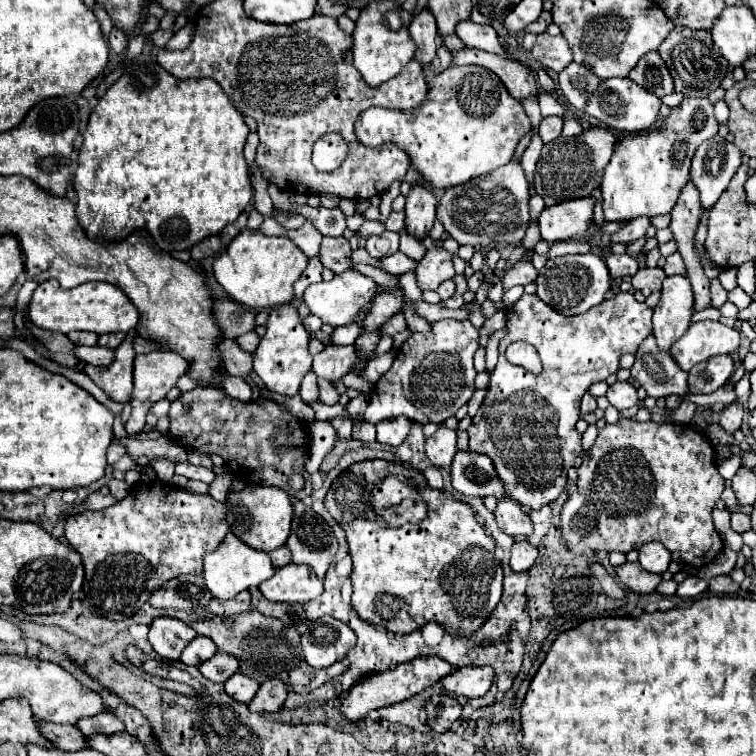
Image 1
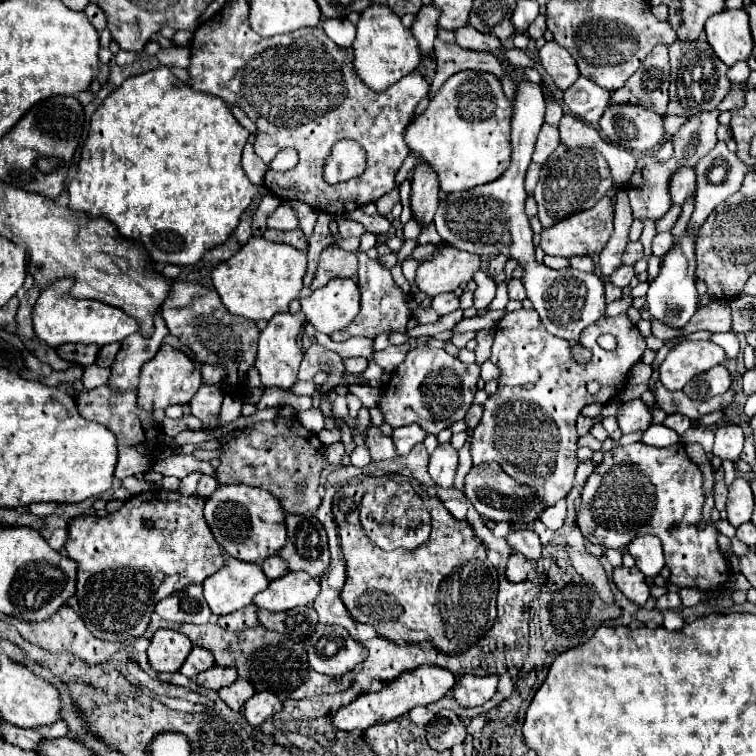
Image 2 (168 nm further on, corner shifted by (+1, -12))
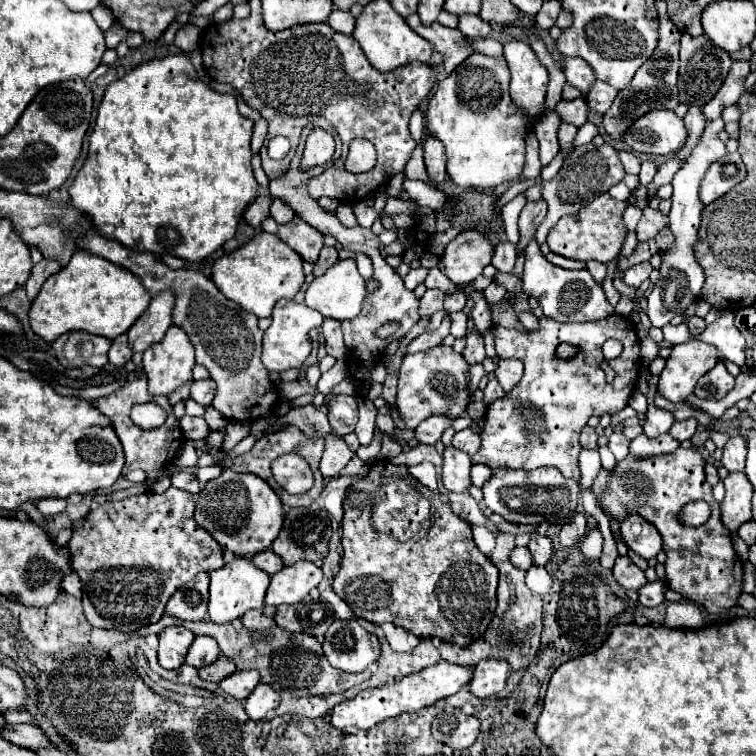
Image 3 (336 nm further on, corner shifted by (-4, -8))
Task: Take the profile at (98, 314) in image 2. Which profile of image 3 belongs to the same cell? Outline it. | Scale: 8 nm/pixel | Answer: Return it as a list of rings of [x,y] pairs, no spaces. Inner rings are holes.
[[[81,250],[75,252],[67,268],[59,270],[43,284],[39,296],[31,304],[29,318],[33,332],[49,344],[71,330],[85,330],[113,340],[135,324],[149,302],[151,294],[127,268],[119,268],[101,256]]]

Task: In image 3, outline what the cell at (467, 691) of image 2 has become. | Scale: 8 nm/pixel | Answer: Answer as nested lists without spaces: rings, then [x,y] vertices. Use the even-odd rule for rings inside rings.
[[[483,660],[475,666],[469,682],[469,692],[477,698],[487,698],[505,688],[509,664],[505,660]]]

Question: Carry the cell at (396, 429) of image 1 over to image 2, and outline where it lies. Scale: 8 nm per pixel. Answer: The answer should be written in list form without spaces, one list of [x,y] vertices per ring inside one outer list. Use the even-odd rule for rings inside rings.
[[[410,424],[410,426],[402,426],[402,428],[396,428],[394,434],[392,434],[392,440],[396,444],[396,450],[400,456],[406,456],[416,444],[424,442],[428,434],[422,432],[422,428],[418,428],[418,424]]]

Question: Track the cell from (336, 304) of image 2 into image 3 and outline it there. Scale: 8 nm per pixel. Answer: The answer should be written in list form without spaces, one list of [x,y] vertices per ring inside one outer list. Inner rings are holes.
[[[347,258],[347,260],[339,260],[339,264],[335,264],[335,268],[329,268],[321,278],[313,280],[313,284],[305,292],[305,304],[309,308],[319,310],[325,318],[343,322],[343,320],[355,318],[361,312],[365,296],[367,296],[367,284],[357,272],[355,260]]]

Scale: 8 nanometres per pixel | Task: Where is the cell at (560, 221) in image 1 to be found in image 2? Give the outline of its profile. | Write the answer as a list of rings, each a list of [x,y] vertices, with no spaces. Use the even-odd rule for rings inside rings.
[[[604,196],[594,208],[578,212],[566,220],[558,222],[556,226],[544,230],[542,240],[540,240],[540,248],[550,256],[562,256],[562,258],[600,254],[612,234],[612,214],[614,214],[612,200],[608,196]]]

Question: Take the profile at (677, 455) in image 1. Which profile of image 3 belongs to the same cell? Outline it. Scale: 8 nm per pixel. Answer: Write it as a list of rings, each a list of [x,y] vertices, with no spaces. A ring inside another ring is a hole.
[[[677,448],[673,454],[661,454],[661,456],[647,456],[647,458],[637,458],[637,456],[627,456],[623,458],[609,474],[609,486],[607,490],[597,498],[599,508],[609,516],[609,520],[625,520],[625,516],[639,514],[647,522],[651,522],[659,534],[663,536],[663,552],[667,554],[665,570],[667,570],[667,586],[685,598],[701,604],[707,612],[721,612],[725,608],[731,608],[737,604],[737,598],[741,594],[743,586],[743,562],[733,550],[729,530],[725,528],[721,520],[721,510],[719,504],[713,500],[711,486],[705,480],[705,460],[697,450],[687,450],[687,448]],[[693,500],[705,500],[711,506],[711,518],[697,526],[681,526],[677,520],[679,510]]]

